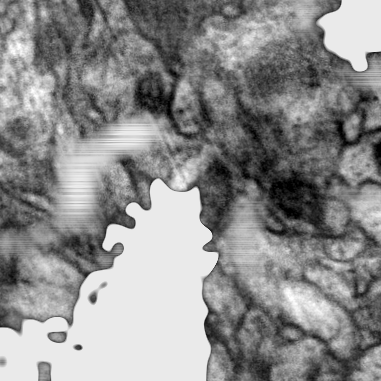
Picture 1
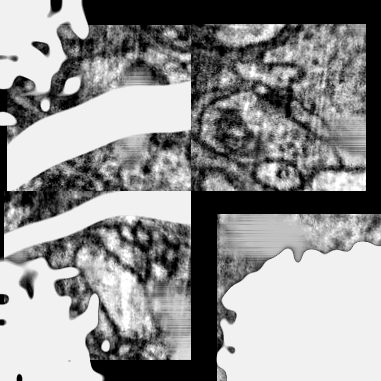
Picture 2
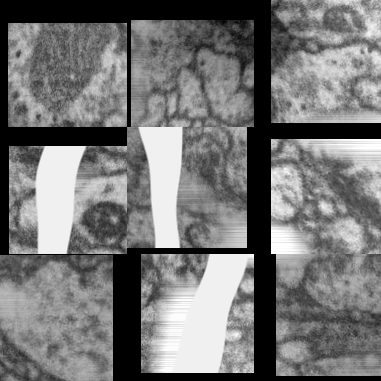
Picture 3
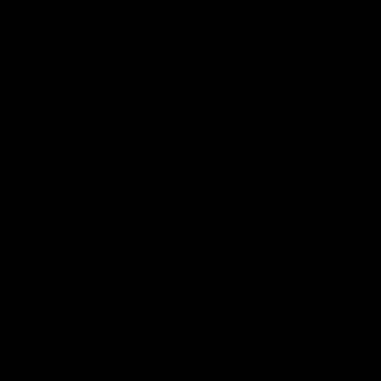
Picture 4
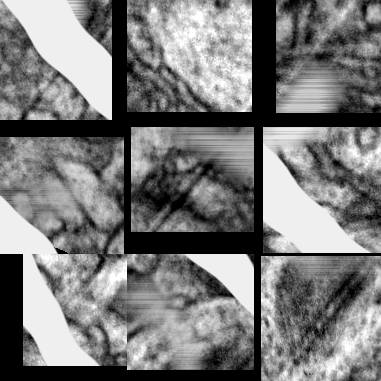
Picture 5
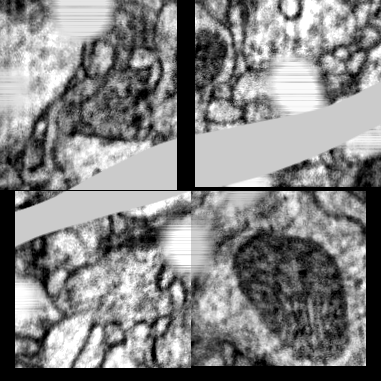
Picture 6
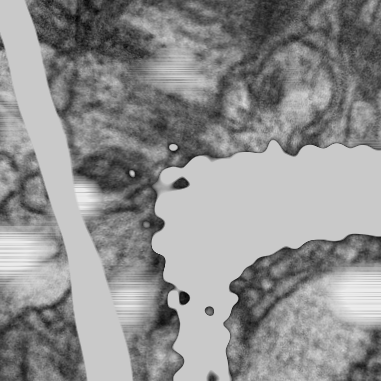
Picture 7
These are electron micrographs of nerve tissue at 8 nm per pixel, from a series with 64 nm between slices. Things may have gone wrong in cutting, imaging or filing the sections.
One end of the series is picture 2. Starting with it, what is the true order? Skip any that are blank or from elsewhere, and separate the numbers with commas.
2, 7, 1, 3, 5, 6

